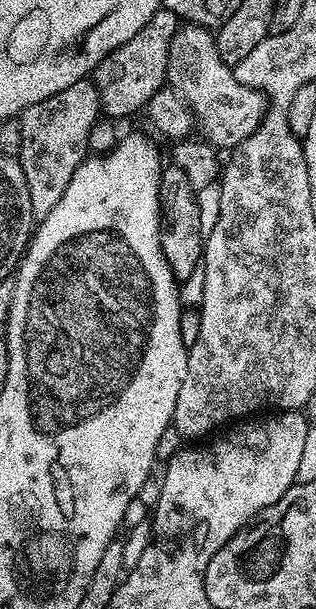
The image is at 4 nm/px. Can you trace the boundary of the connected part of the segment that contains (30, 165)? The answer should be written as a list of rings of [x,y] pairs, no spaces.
[[[83,80],[64,88],[64,92],[56,92],[56,96],[48,96],[48,100],[40,100],[40,104],[32,104],[32,108],[28,108],[20,115],[22,143],[16,157],[18,163],[22,165],[24,180],[28,180],[28,196],[32,200],[32,212],[35,219],[45,218],[56,204],[60,204],[60,196],[64,196],[64,188],[68,188],[76,168],[80,168],[80,164],[86,161],[88,157],[86,149],[92,146],[90,133],[93,132],[98,118],[100,119],[101,109],[98,90],[93,81]]]

